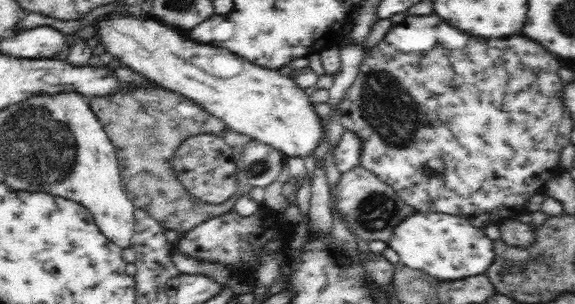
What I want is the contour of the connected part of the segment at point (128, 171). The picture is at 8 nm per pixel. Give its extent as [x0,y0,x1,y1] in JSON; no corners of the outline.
[88,88,253,232]

